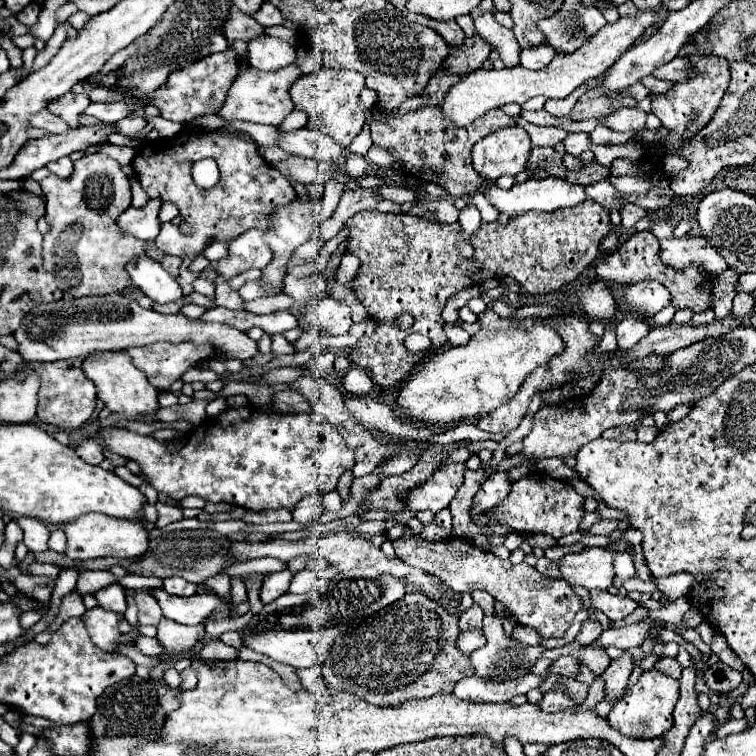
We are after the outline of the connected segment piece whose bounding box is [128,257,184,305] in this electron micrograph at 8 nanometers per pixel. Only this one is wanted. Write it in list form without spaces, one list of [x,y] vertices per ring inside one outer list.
[[[138,259],[136,263],[128,265],[128,273],[130,279],[144,291],[144,295],[148,295],[154,303],[170,303],[170,301],[178,301],[184,297],[182,287],[178,285],[178,281],[164,271],[164,267],[154,261],[154,259]]]

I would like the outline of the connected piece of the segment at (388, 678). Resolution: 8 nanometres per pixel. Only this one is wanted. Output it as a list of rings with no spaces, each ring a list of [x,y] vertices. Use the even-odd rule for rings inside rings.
[[[406,593],[400,601],[376,611],[366,623],[346,631],[330,645],[330,659],[322,663],[322,677],[330,689],[342,689],[358,695],[372,705],[398,705],[408,699],[424,699],[438,693],[452,693],[454,683],[474,675],[474,667],[458,647],[458,617],[444,611],[422,593]]]

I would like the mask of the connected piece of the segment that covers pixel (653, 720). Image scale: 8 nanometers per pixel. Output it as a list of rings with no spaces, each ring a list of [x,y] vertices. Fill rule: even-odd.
[[[652,669],[646,671],[634,687],[628,689],[628,693],[618,699],[608,713],[608,723],[616,727],[620,733],[636,739],[654,739],[660,737],[664,731],[669,731],[673,727],[673,711],[679,697],[680,681],[666,675],[660,671]],[[644,687],[644,689],[640,689]]]

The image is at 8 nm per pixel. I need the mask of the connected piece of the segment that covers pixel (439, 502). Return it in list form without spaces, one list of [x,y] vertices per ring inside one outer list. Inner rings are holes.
[[[450,463],[440,467],[426,479],[424,485],[418,485],[416,489],[410,489],[404,495],[402,501],[406,509],[412,511],[428,509],[432,513],[438,513],[440,509],[448,507],[464,481],[464,471],[466,463]]]

